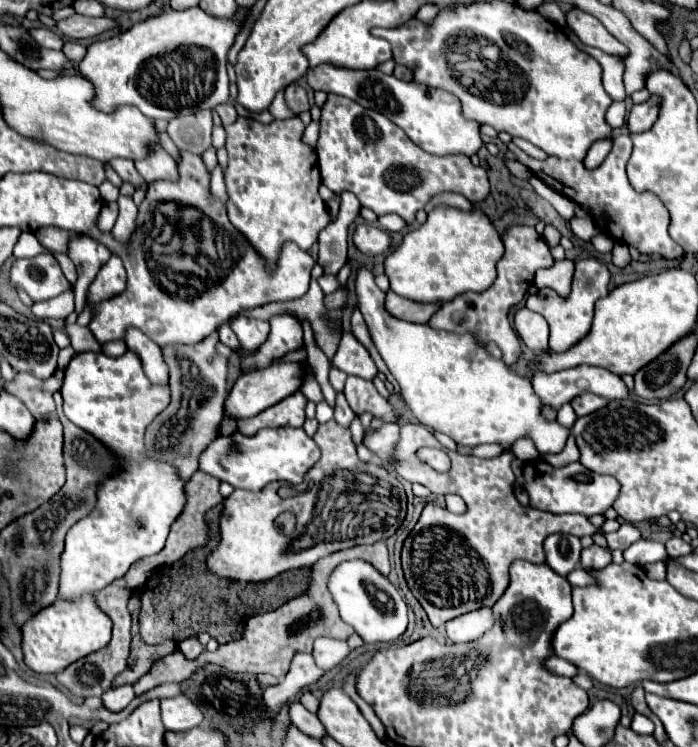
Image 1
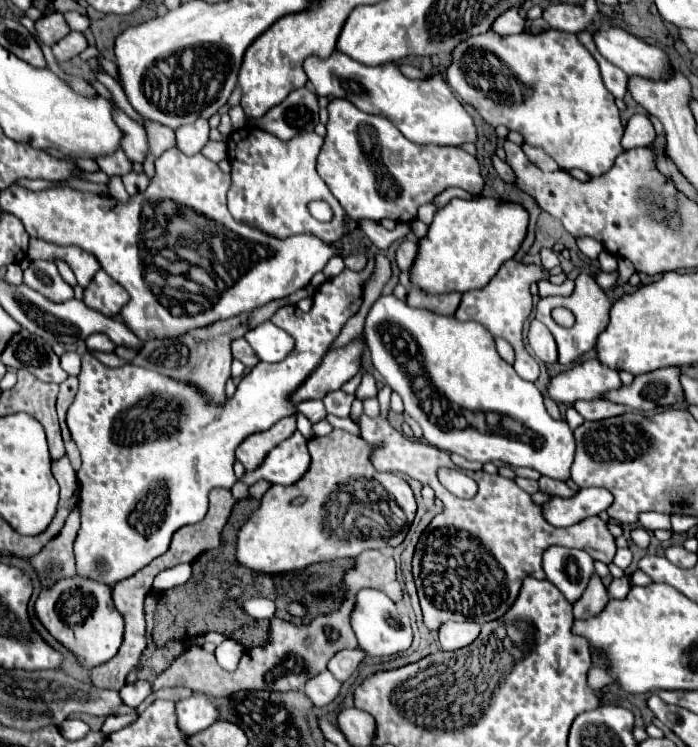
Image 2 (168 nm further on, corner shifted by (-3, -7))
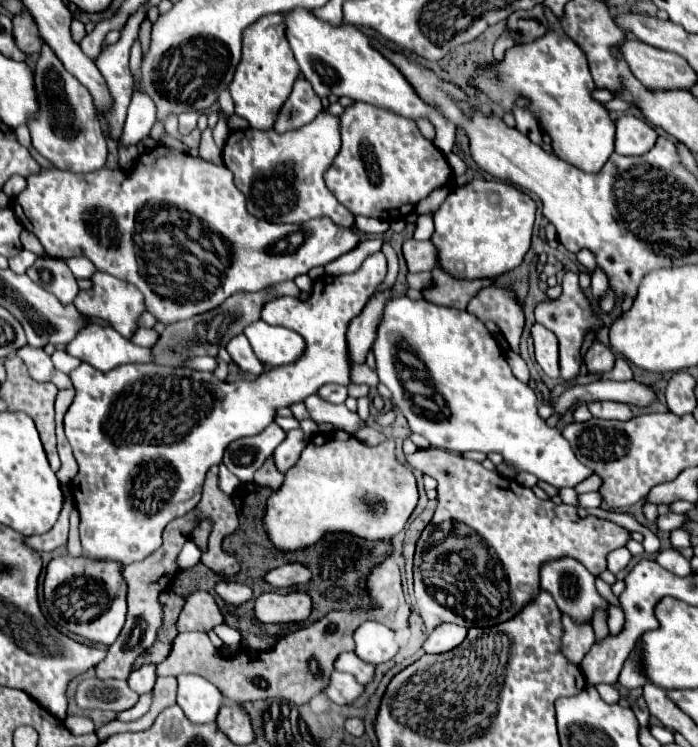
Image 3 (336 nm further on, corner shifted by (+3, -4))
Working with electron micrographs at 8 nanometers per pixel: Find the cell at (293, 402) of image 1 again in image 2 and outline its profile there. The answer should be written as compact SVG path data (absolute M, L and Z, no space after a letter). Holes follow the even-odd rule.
M295 416L283 418L273 424L267 432L257 432L243 440L237 448L237 460L245 466L245 470L257 470L263 464L263 458L273 450L279 442L287 440L295 432Z

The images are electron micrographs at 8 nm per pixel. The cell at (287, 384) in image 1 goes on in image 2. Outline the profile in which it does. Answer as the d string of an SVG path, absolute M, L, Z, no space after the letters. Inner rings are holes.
M357 336L347 346L329 350L319 370L315 370L315 374L311 374L305 380L305 384L297 388L297 392L291 396L291 402L299 404L303 400L315 400L315 398L321 400L327 392L341 388L355 374L359 374L363 348L365 348L363 336Z

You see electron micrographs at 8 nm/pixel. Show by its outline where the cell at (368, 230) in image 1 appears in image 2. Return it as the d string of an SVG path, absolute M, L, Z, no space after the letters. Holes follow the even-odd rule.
M407 240L399 246L399 250L397 250L397 266L401 270L409 270L413 266L415 254L417 254L417 246L419 246L417 242L407 242Z

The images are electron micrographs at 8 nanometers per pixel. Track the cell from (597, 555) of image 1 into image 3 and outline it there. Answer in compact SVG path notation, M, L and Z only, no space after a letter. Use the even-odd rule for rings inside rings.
M563 615L563 627L565 627L565 635L563 635L561 649L565 651L565 655L569 655L569 659L573 659L573 663L579 665L585 653L595 643L593 625L589 621L577 623L569 615Z

